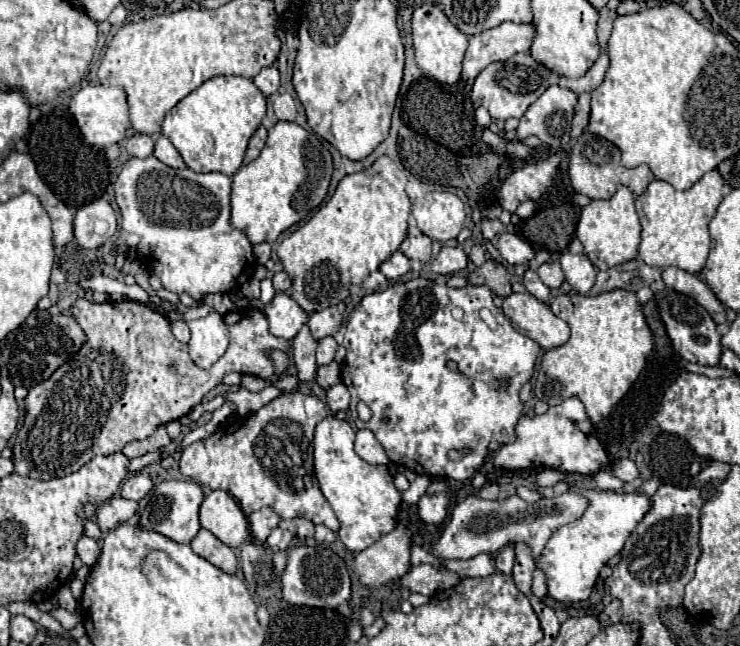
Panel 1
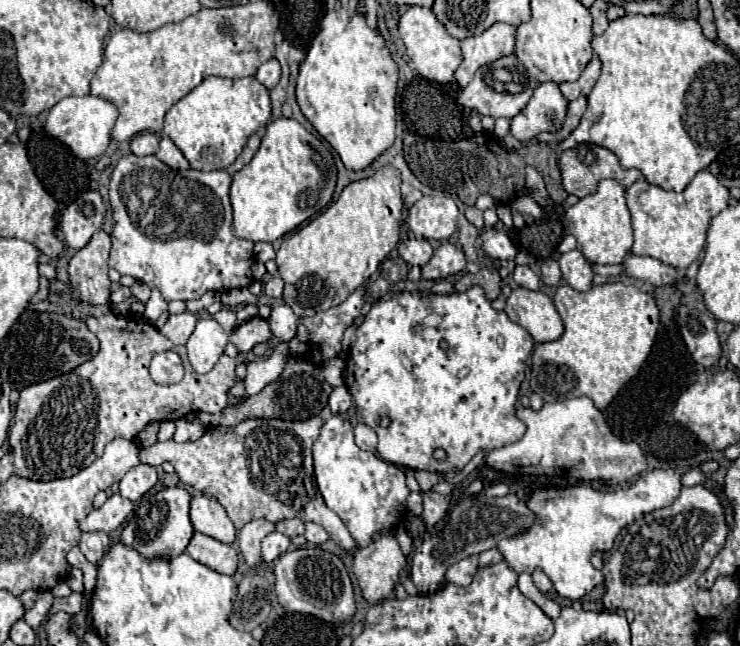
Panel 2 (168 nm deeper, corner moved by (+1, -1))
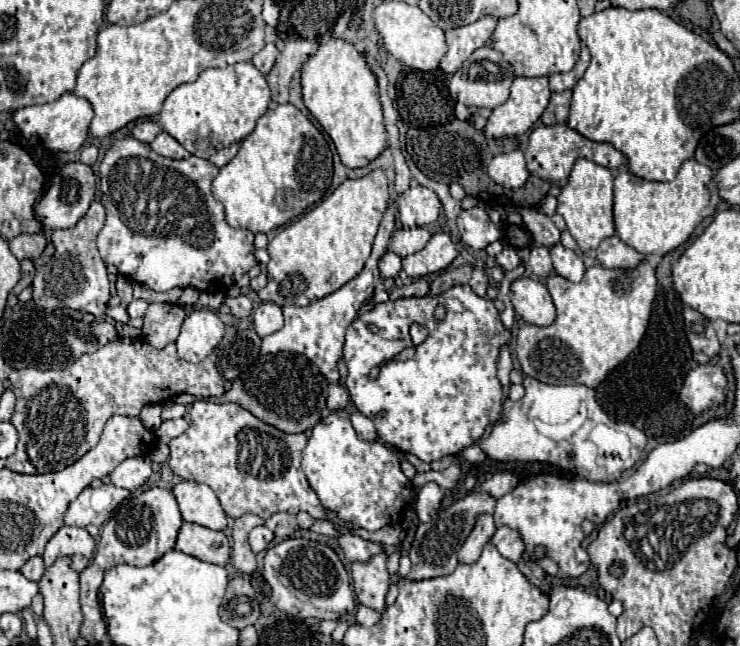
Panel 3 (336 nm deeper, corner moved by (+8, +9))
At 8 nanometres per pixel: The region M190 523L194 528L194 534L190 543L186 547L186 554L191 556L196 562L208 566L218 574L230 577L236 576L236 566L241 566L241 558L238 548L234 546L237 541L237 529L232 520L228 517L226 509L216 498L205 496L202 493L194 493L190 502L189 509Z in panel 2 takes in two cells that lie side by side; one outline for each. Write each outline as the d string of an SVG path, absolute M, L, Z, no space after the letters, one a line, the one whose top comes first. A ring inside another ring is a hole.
M194 493L190 502L189 516L195 532L207 534L224 544L236 544L237 529L224 506L216 498Z
M194 531L185 552L193 560L208 566L218 574L234 577L238 562L241 566L240 554L236 546L224 544L202 532Z

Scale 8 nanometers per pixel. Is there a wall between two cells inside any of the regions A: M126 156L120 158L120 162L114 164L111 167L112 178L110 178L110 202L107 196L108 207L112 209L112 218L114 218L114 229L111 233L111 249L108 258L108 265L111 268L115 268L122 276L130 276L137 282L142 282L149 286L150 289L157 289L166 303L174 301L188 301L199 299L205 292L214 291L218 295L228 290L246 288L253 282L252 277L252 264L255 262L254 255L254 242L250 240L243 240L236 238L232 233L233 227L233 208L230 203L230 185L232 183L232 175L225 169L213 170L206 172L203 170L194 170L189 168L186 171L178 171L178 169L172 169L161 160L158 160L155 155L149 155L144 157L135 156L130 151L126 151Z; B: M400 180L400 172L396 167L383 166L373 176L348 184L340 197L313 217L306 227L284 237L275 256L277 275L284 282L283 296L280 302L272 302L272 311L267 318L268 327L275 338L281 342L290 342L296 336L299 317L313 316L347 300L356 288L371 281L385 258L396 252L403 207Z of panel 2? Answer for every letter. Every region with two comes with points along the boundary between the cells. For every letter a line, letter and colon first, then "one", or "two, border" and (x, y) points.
A: one
B: two, border (280, 302), (286, 304), (299, 316)

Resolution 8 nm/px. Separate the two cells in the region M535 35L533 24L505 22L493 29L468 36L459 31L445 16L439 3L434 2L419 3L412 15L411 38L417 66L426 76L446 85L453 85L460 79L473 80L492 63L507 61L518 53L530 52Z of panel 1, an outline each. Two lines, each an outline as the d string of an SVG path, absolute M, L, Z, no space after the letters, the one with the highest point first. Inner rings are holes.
M419 3L412 15L411 38L414 45L415 61L426 76L446 85L453 85L463 79L462 63L468 46L468 35L459 31L449 21L439 3Z
M512 22L501 23L493 29L487 29L477 35L468 36L468 46L462 63L463 79L475 79L485 67L499 61L507 61L518 55L518 53L528 53L531 44L535 39L536 30L533 24L516 24Z

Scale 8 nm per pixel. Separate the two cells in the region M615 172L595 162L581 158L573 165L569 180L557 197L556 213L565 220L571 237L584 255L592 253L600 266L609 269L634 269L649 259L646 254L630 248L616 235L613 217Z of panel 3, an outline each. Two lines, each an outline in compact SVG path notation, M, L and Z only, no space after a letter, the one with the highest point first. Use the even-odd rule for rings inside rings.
M581 158L573 165L569 180L557 197L556 213L565 220L571 237L584 255L594 252L602 240L616 235L613 217L615 172L595 162Z
M618 235L602 240L592 252L592 258L596 259L600 266L609 269L634 269L641 265L642 261L649 259L646 254L623 243Z

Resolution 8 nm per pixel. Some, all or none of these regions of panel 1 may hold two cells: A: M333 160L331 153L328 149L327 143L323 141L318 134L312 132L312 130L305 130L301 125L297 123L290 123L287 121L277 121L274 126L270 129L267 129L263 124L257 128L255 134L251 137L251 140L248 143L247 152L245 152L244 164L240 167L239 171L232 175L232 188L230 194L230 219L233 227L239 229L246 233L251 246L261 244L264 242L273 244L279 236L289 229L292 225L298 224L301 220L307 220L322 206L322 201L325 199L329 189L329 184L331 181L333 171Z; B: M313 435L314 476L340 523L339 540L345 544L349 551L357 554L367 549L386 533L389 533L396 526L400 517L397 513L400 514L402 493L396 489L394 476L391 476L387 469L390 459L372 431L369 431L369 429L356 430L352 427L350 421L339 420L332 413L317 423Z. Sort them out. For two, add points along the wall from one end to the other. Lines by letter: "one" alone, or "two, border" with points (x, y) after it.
A: two, border (268, 129), (266, 140), (260, 152), (255, 158), (244, 164)
B: two, border (356, 430), (353, 449), (369, 463), (386, 466)

